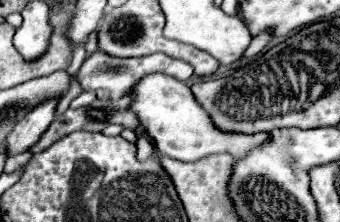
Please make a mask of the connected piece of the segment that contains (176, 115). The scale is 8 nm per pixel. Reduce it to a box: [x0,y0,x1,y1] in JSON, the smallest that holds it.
[130,74,268,162]

